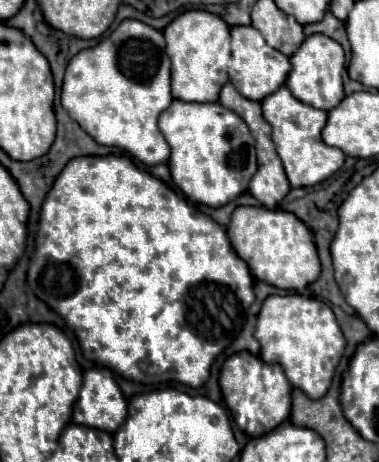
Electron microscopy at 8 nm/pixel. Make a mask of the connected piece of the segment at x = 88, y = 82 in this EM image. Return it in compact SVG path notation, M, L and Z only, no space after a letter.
M123 20L97 46L71 58L65 70L61 104L97 144L117 146L139 162L155 166L169 160L169 144L157 128L159 114L173 100L169 68L163 32L139 20Z

